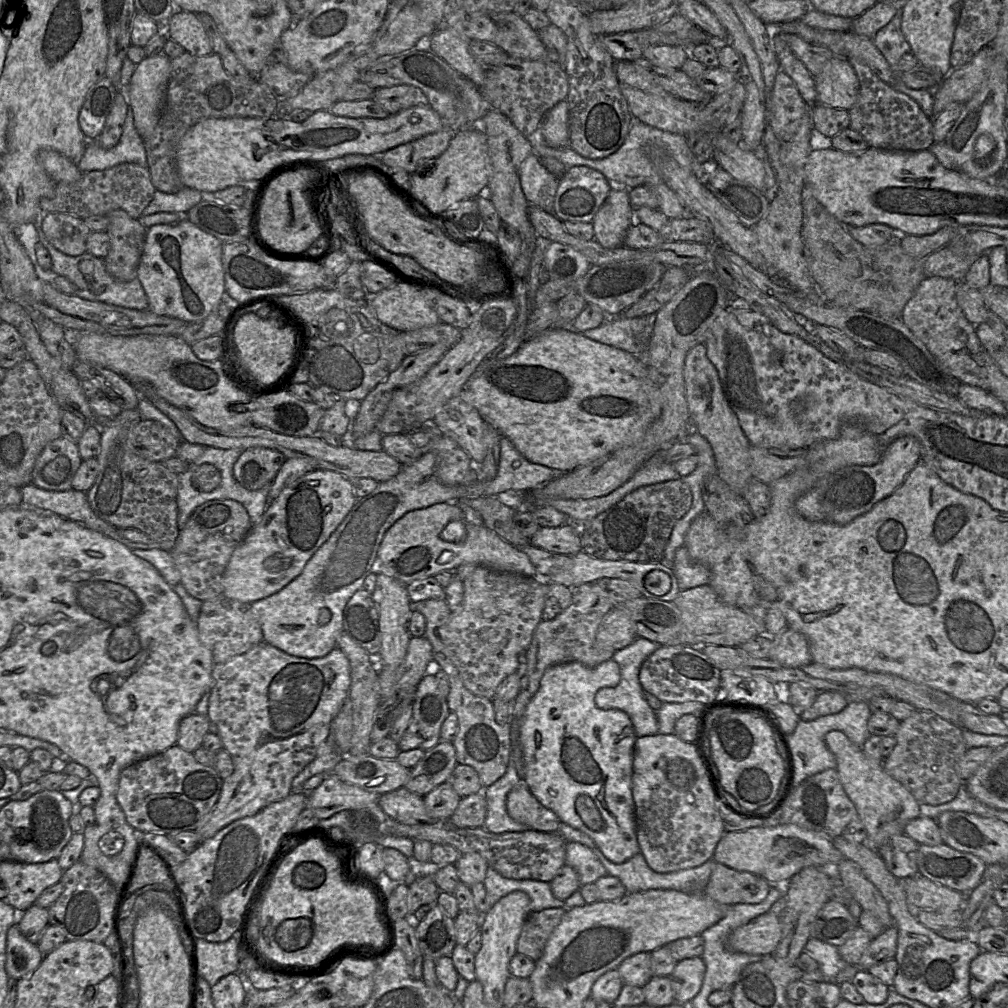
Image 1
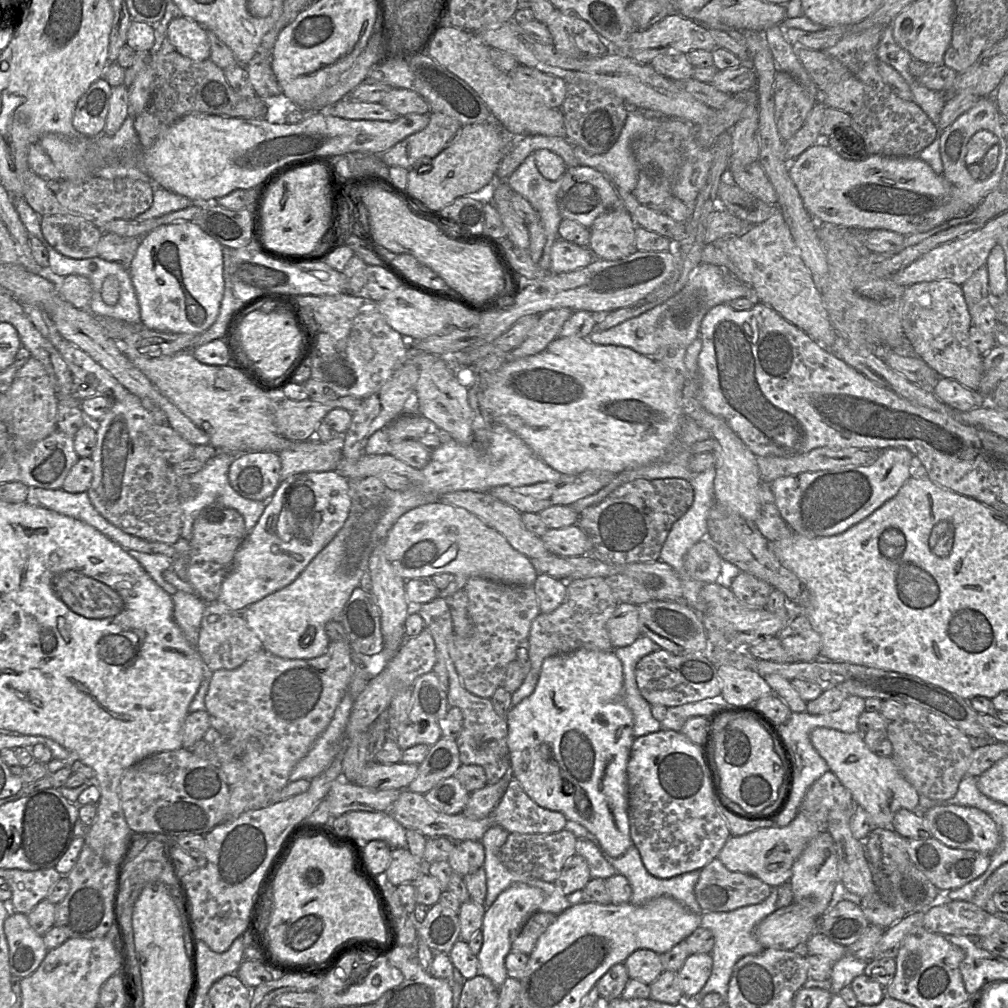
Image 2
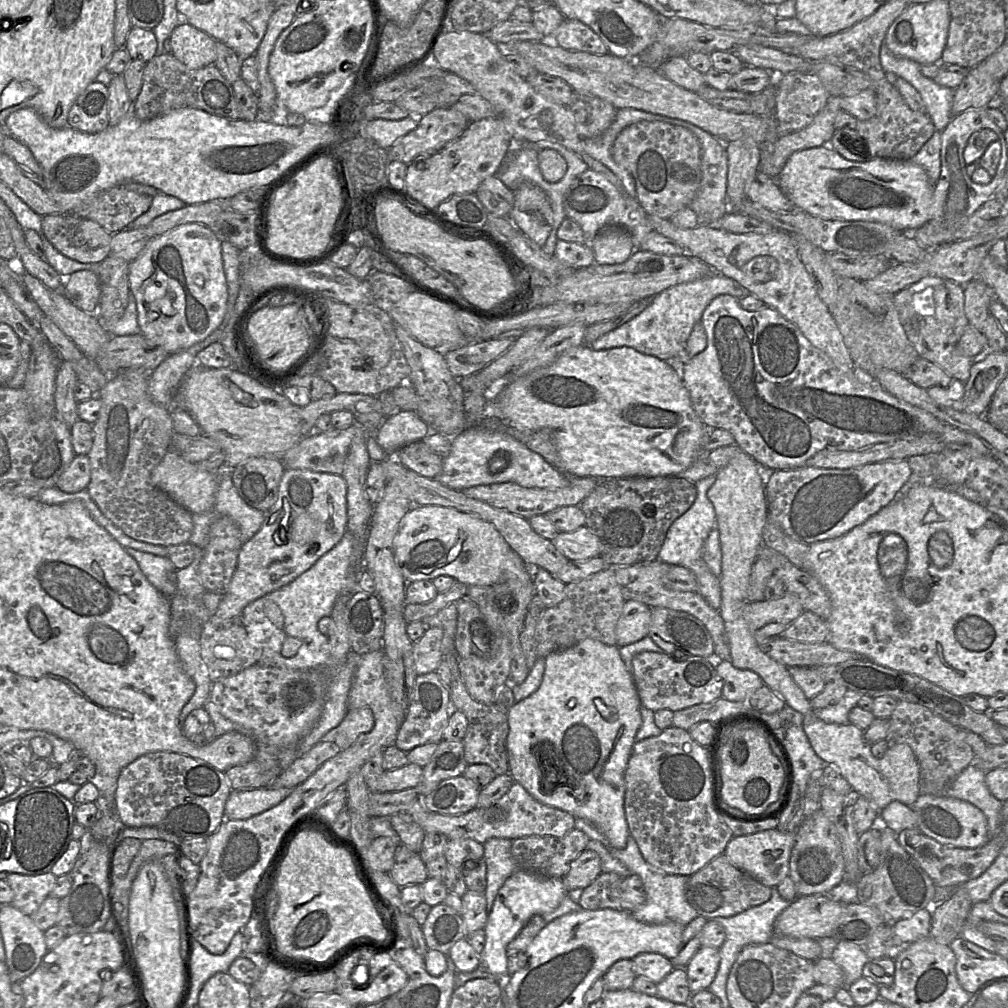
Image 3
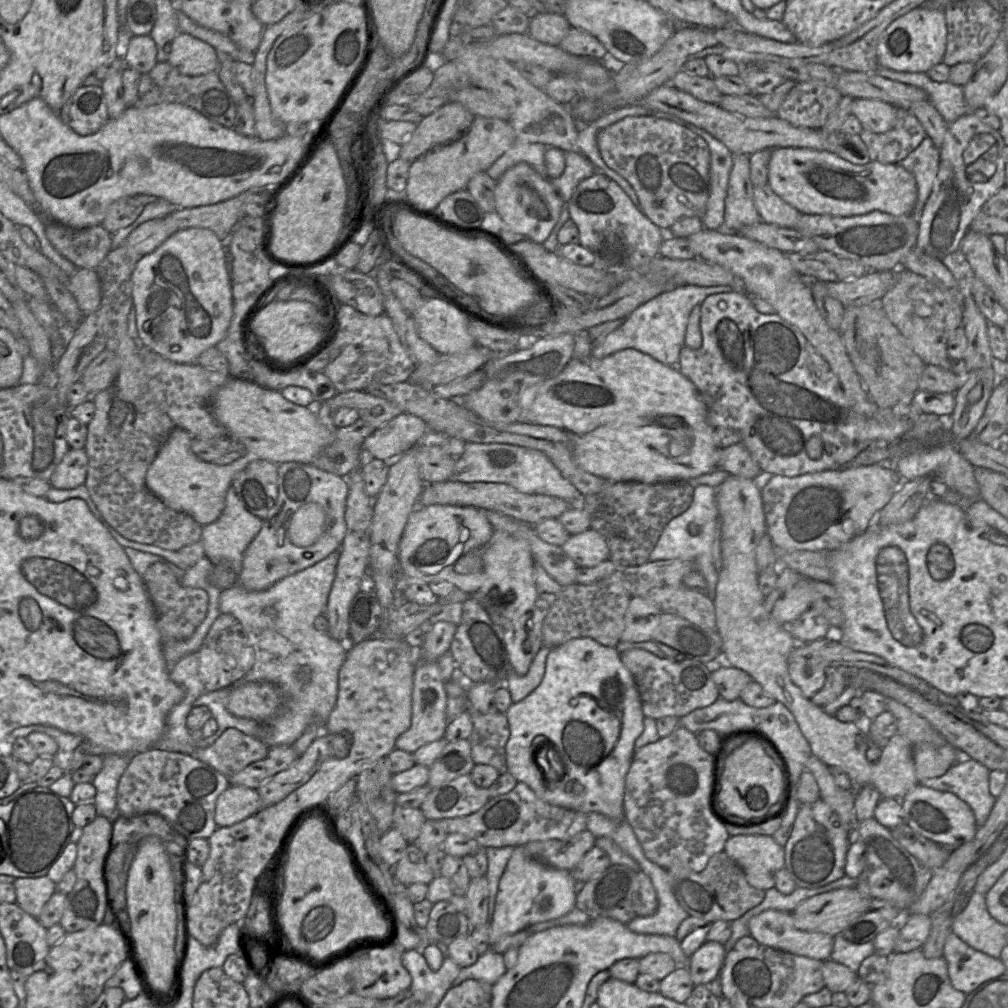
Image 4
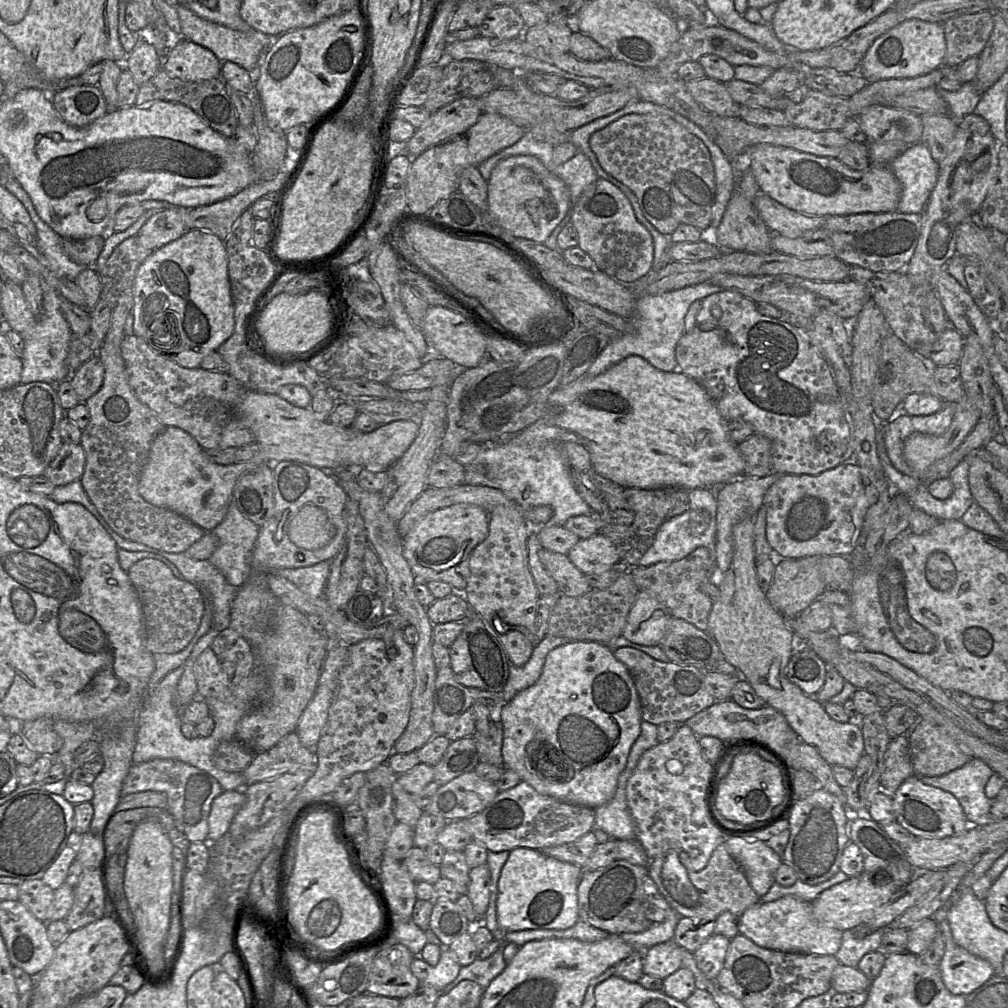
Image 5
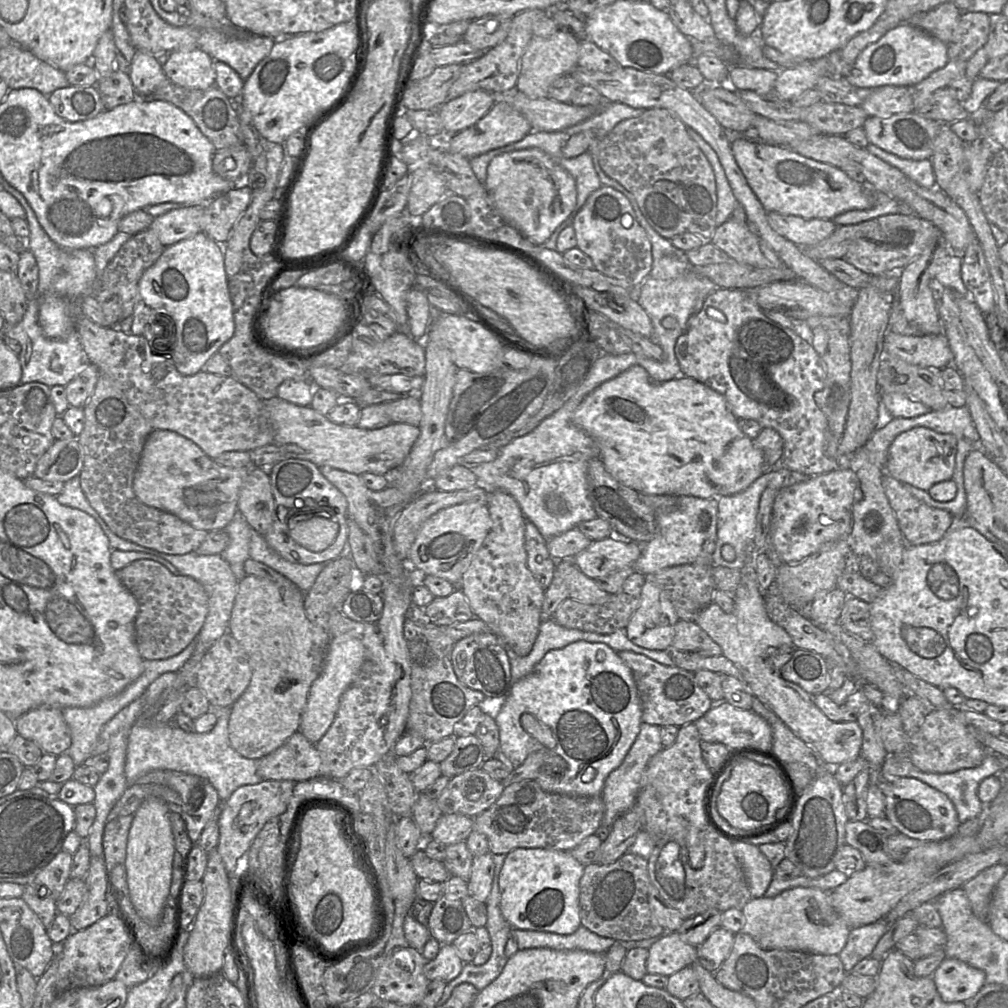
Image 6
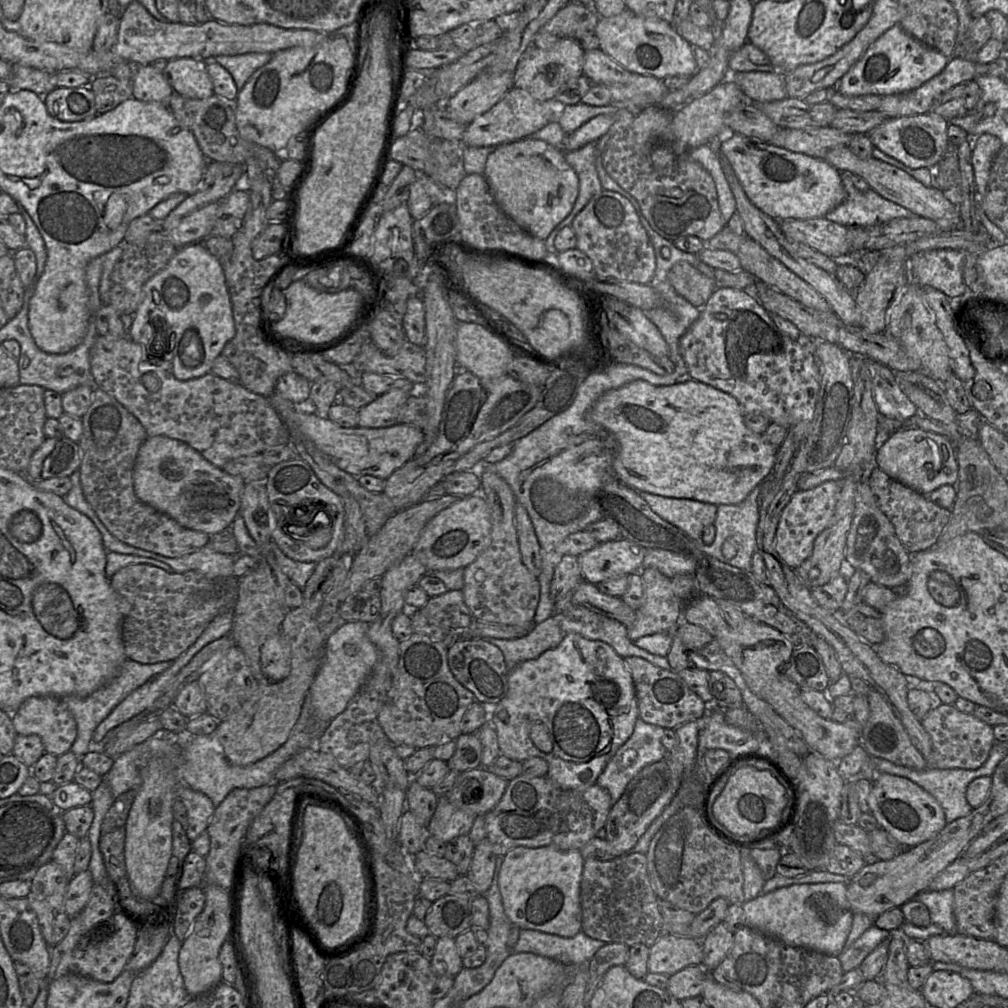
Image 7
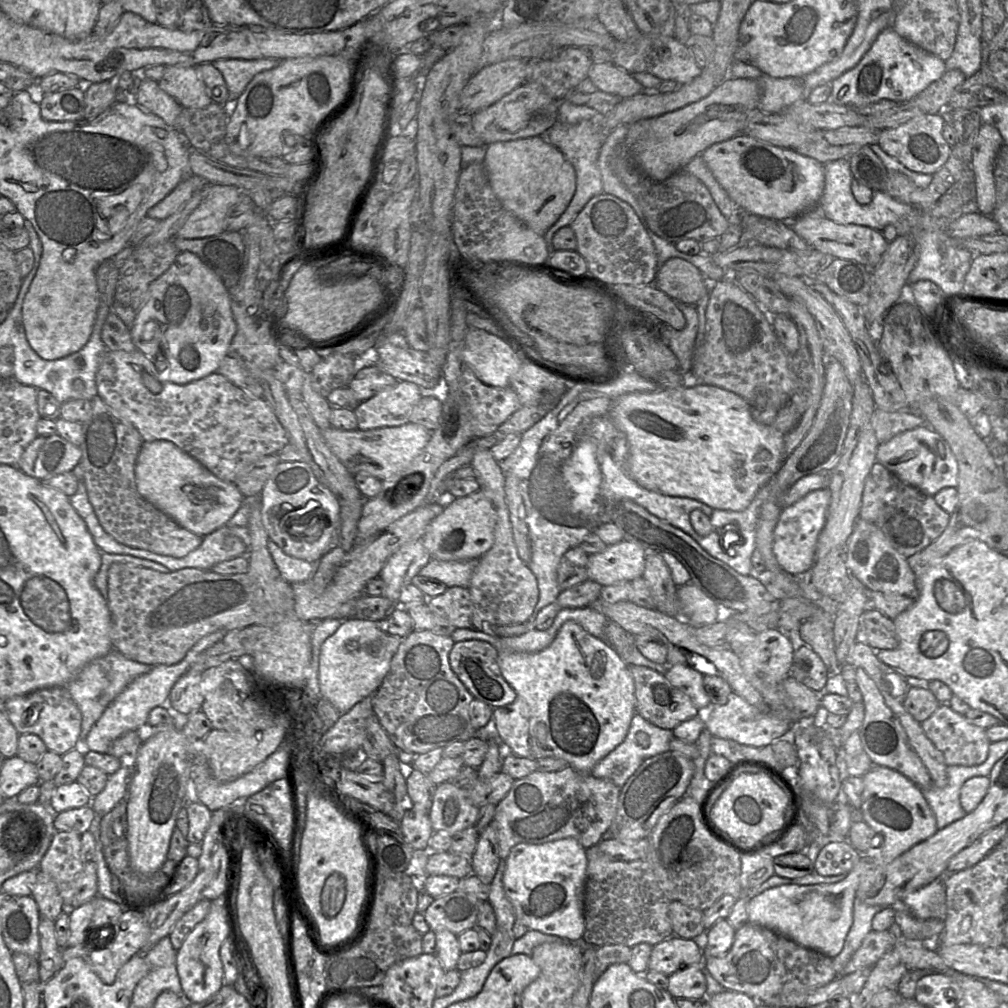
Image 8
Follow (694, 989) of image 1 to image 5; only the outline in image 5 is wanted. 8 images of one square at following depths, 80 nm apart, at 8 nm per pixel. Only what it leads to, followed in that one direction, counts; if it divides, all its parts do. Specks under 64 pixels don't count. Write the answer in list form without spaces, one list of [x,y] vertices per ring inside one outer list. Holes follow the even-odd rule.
[[[720,934],[711,935],[693,954],[698,968],[715,980],[723,968],[730,939]]]

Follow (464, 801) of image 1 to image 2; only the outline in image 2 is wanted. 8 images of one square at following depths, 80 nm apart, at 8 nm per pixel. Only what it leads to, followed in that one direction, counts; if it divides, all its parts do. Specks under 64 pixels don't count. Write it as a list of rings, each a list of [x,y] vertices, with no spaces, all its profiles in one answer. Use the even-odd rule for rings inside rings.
[[[506,773],[497,783],[486,785],[480,790],[470,793],[463,814],[471,819],[481,819],[490,815],[503,797],[505,790],[513,777]]]

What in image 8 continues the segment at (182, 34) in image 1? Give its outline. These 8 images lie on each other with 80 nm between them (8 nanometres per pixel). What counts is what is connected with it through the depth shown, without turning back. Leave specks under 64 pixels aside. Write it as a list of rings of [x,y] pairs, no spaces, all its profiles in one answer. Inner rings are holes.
[[[165,66],[164,75],[158,84],[183,108],[202,109],[212,103],[195,67]]]

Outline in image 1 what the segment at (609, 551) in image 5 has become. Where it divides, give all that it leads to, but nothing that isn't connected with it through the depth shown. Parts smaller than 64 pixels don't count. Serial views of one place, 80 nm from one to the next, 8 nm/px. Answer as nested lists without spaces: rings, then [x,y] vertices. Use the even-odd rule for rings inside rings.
[[[568,523],[559,527],[540,527],[529,539],[538,548],[563,555],[574,555],[582,550],[580,534]]]

